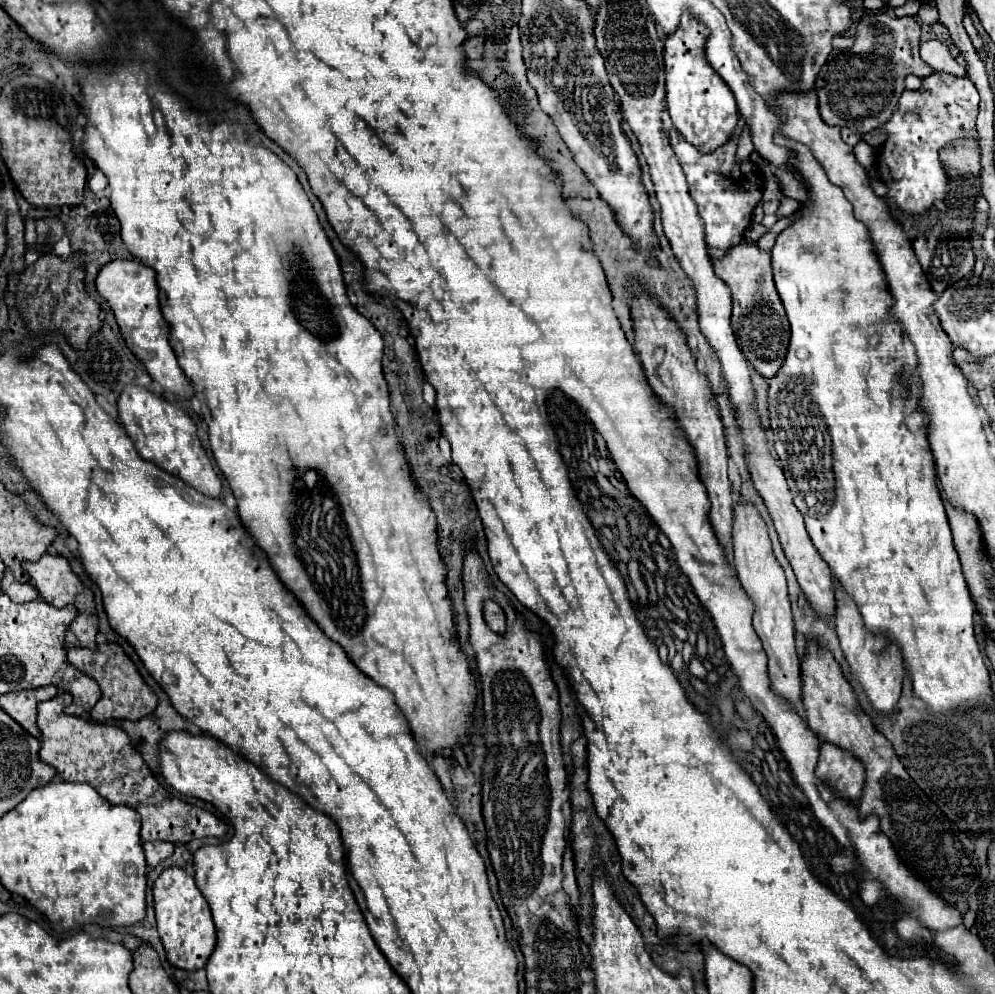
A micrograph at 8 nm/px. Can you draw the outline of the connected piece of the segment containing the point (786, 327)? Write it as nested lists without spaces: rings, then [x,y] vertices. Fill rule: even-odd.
[[[738,244],[724,258],[714,260],[714,270],[716,270],[716,276],[720,280],[724,280],[724,284],[732,292],[732,330],[734,330],[738,348],[742,350],[742,354],[748,360],[748,364],[762,378],[770,380],[772,376],[776,376],[776,370],[782,368],[784,356],[786,356],[788,344],[790,344],[790,324],[786,320],[786,314],[784,314],[784,306],[780,302],[780,296],[778,296],[778,292],[774,288],[774,280],[772,280],[772,258],[770,258],[770,254],[768,252],[762,252],[758,246]]]

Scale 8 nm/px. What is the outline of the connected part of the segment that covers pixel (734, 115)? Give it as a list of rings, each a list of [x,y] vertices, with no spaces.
[[[684,14],[678,30],[668,36],[664,44],[668,112],[676,130],[700,152],[712,152],[718,146],[726,144],[738,124],[738,108],[732,92],[704,58],[706,36],[708,30],[700,22]]]

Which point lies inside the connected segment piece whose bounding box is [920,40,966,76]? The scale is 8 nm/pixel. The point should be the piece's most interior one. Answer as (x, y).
(934, 52)

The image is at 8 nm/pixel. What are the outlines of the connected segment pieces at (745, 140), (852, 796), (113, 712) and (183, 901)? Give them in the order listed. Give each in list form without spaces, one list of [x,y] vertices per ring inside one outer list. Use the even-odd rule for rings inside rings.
[[[744,128],[744,132],[740,134],[740,138],[738,138],[738,152],[736,152],[736,160],[746,160],[748,156],[750,156],[750,152],[754,150],[754,146],[752,146],[752,140],[750,140],[750,134],[748,134],[748,130]]]
[[[820,744],[820,756],[816,764],[816,778],[832,788],[840,798],[856,802],[862,796],[864,768],[848,752],[832,746]]]
[[[100,644],[96,650],[88,648],[70,648],[68,650],[68,662],[80,670],[82,674],[90,676],[98,682],[102,690],[102,698],[96,702],[96,706],[90,710],[90,718],[94,722],[106,722],[112,718],[126,718],[126,720],[140,720],[142,716],[150,714],[156,708],[156,696],[146,686],[142,676],[138,674],[132,660],[122,652],[118,644]]]
[[[166,868],[152,888],[154,894],[154,912],[160,940],[166,948],[166,958],[172,966],[182,970],[200,970],[208,962],[214,944],[216,932],[206,898],[200,894],[194,878],[182,868]]]

